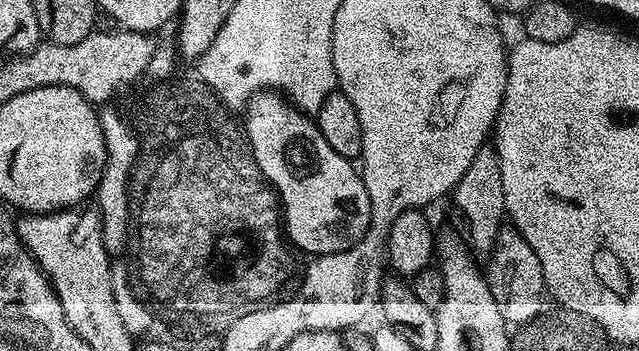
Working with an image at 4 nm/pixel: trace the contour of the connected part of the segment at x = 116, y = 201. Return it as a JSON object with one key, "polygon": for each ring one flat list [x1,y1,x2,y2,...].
{"polygon":[[103,110,99,114,101,129,104,133,106,161,102,171,101,181,96,188,98,199,98,212,102,217,102,240,105,247,112,255,117,255,125,250,128,237,130,218,129,195,127,185,130,171,134,167,134,159,138,154,138,138,133,126,126,123,125,119,116,111]]}

